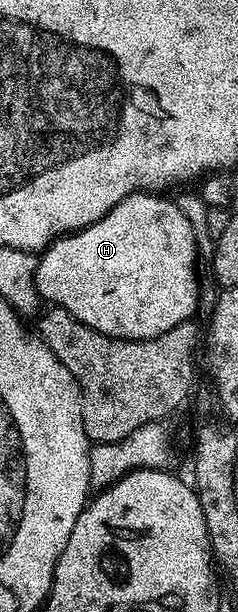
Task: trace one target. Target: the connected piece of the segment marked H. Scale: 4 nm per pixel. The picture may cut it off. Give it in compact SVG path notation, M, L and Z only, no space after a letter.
M141 192L123 198L114 209L106 212L106 216L102 216L102 220L98 220L81 230L73 230L57 238L55 242L51 242L47 250L39 255L36 263L36 287L45 303L61 306L62 309L70 312L82 324L86 324L106 336L146 340L147 338L162 336L162 332L170 332L170 328L189 321L193 317L192 313L198 310L202 282L201 279L196 279L196 262L198 263L196 233L192 231L190 220L186 220L182 208L178 208L178 204L171 197L161 196L156 192Z

